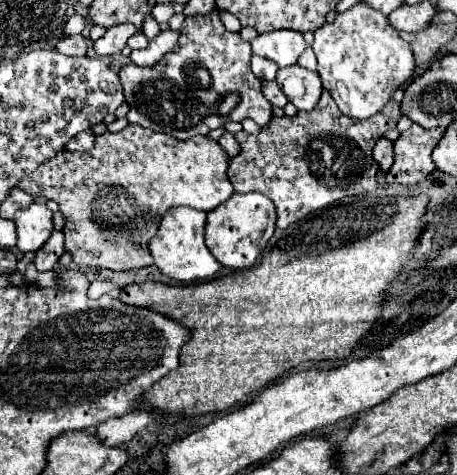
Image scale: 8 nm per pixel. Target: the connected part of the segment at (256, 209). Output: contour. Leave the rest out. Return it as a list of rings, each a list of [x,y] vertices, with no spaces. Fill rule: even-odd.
[[[233,194],[227,202],[207,212],[207,224],[205,224],[205,244],[209,252],[215,256],[219,264],[233,270],[251,268],[261,252],[261,248],[269,242],[269,238],[275,232],[275,206],[273,202],[259,194]]]

